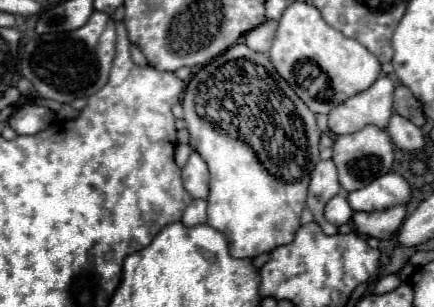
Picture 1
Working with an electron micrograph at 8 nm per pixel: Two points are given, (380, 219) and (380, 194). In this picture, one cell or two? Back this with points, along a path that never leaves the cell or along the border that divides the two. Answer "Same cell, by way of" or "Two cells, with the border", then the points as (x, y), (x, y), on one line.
Two cells, with the border (354, 211), (386, 210), (390, 207), (407, 206)

